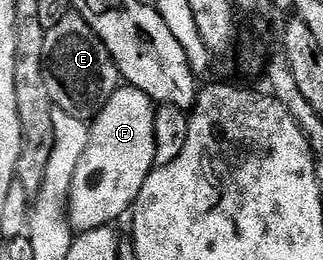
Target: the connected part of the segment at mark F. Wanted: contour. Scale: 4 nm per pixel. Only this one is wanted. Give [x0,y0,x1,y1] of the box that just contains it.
[68,87,156,233]

